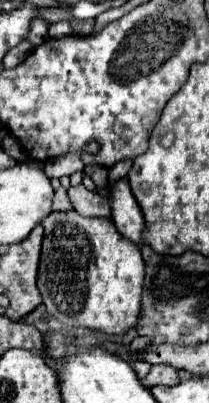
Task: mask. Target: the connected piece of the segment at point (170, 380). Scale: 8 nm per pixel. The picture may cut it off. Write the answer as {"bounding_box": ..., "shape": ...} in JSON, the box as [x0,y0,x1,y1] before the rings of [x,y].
{"bounding_box":[142,365,178,387],"shape":[[[152,365],[150,373],[142,379],[144,387],[154,387],[154,385],[166,385],[172,387],[178,383],[178,371],[172,369],[170,365]]]}

